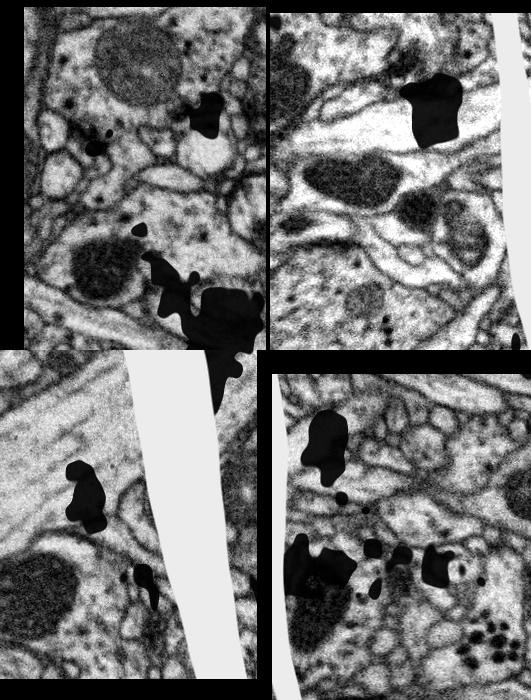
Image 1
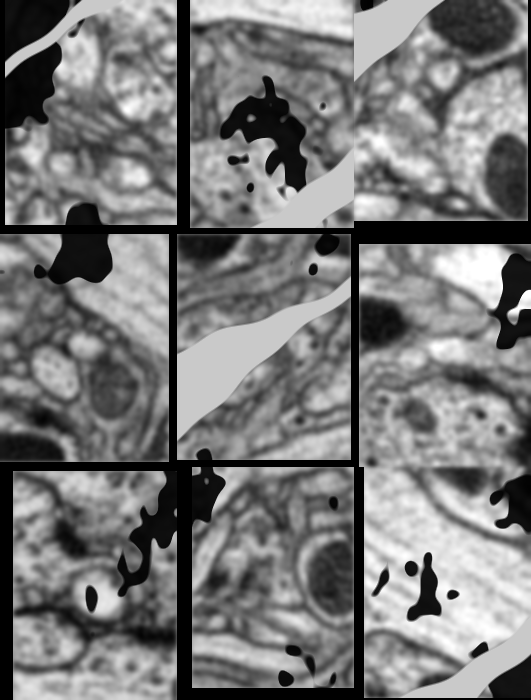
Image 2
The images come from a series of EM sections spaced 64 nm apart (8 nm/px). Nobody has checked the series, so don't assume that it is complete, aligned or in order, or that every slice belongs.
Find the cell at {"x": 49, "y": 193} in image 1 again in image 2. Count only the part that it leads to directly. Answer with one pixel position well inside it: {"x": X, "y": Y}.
{"x": 59, "y": 375}

